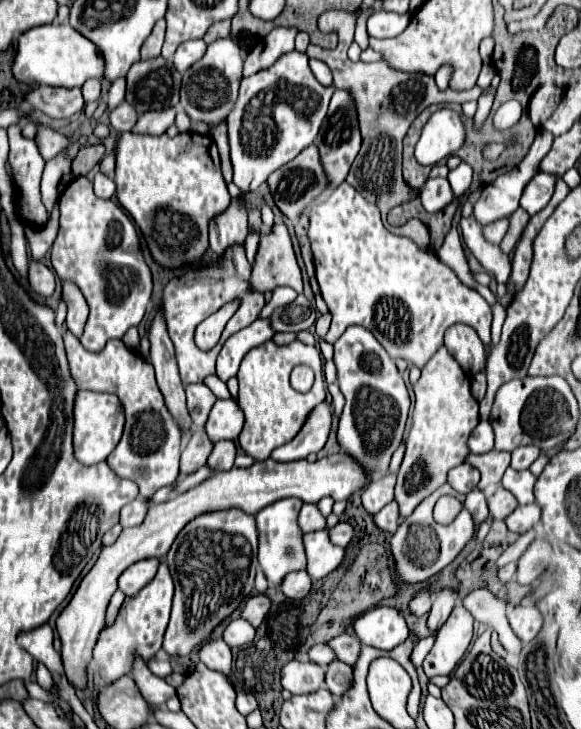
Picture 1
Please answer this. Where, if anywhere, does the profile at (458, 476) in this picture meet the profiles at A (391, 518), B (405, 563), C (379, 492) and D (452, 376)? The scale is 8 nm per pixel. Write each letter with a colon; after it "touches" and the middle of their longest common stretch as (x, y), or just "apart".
A: apart
B: touches (455, 489)
C: apart
D: touches (452, 468)

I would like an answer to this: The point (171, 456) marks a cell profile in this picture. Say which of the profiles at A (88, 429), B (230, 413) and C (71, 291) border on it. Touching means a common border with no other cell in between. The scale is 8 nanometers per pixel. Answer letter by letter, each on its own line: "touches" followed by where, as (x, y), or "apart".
A: touches (122, 409)
B: apart
C: touches (71, 333)

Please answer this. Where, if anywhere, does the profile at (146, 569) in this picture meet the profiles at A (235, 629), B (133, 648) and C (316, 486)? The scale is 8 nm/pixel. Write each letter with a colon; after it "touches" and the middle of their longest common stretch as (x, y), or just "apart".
A: apart
B: touches (148, 582)
C: touches (134, 564)

